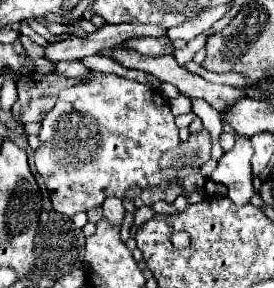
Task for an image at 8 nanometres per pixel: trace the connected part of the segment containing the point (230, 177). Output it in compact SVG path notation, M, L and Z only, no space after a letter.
M236 137L236 145L232 151L224 153L218 161L218 167L210 175L214 183L222 183L228 187L228 197L236 205L246 205L248 199L254 195L252 189L252 155L254 149L248 137Z

